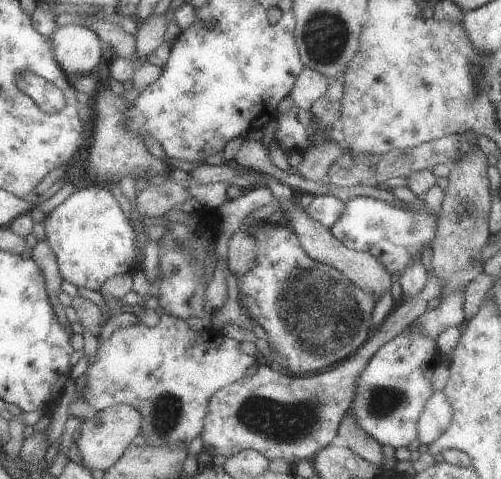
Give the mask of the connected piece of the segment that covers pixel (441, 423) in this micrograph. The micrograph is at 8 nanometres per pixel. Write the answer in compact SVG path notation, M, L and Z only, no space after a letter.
M433 391L417 421L418 441L428 446L446 431L452 419L452 406L443 391Z

